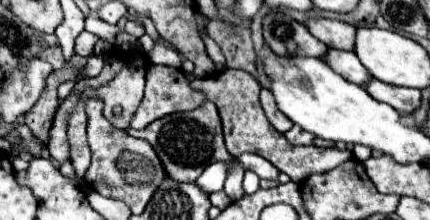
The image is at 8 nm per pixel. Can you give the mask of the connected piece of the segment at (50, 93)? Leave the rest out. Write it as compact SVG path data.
M65 66L59 72L51 72L45 80L45 88L39 96L39 100L35 102L35 106L25 114L25 124L31 128L31 132L41 140L41 144L45 144L47 140L47 130L51 128L51 118L53 118L53 110L57 106L57 86L61 82L67 80L75 80L79 78L81 70L73 70L71 66Z

